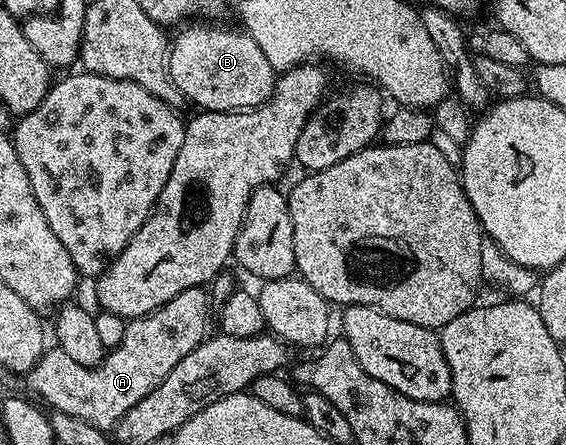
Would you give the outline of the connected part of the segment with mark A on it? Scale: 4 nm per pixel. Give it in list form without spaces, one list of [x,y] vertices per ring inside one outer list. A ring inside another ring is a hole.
[[[206,287],[181,290],[177,298],[165,302],[157,311],[130,321],[121,346],[110,349],[95,368],[80,366],[65,354],[65,350],[51,346],[26,373],[25,380],[48,404],[48,409],[73,414],[73,418],[85,418],[94,428],[114,429],[125,410],[137,406],[141,398],[157,390],[157,386],[165,382],[169,370],[208,335],[207,315],[210,312],[212,315],[213,304]]]

